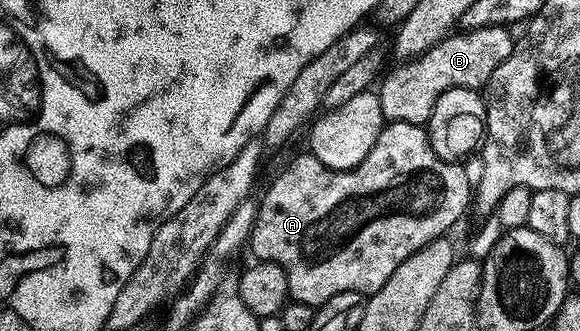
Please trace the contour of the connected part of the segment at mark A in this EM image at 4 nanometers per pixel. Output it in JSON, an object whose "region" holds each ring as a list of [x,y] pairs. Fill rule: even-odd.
{"region":[[[388,122],[381,130],[379,139],[375,139],[375,147],[371,147],[371,151],[367,151],[367,159],[363,159],[363,163],[359,163],[354,169],[328,169],[323,163],[319,163],[319,159],[315,159],[312,153],[308,151],[302,153],[302,157],[295,158],[270,183],[265,198],[260,198],[255,227],[247,246],[248,252],[253,252],[252,256],[256,260],[274,261],[279,263],[279,267],[283,267],[283,271],[287,275],[289,296],[299,303],[307,303],[316,307],[327,303],[327,299],[331,299],[331,295],[343,295],[343,291],[355,291],[366,295],[379,291],[379,287],[383,287],[383,283],[387,283],[387,279],[391,279],[395,267],[399,267],[399,263],[403,263],[403,259],[415,255],[415,251],[419,251],[436,237],[446,236],[450,232],[448,229],[464,215],[465,208],[469,205],[471,186],[467,181],[467,175],[464,174],[463,164],[439,159],[431,147],[428,132],[415,123]]]}

